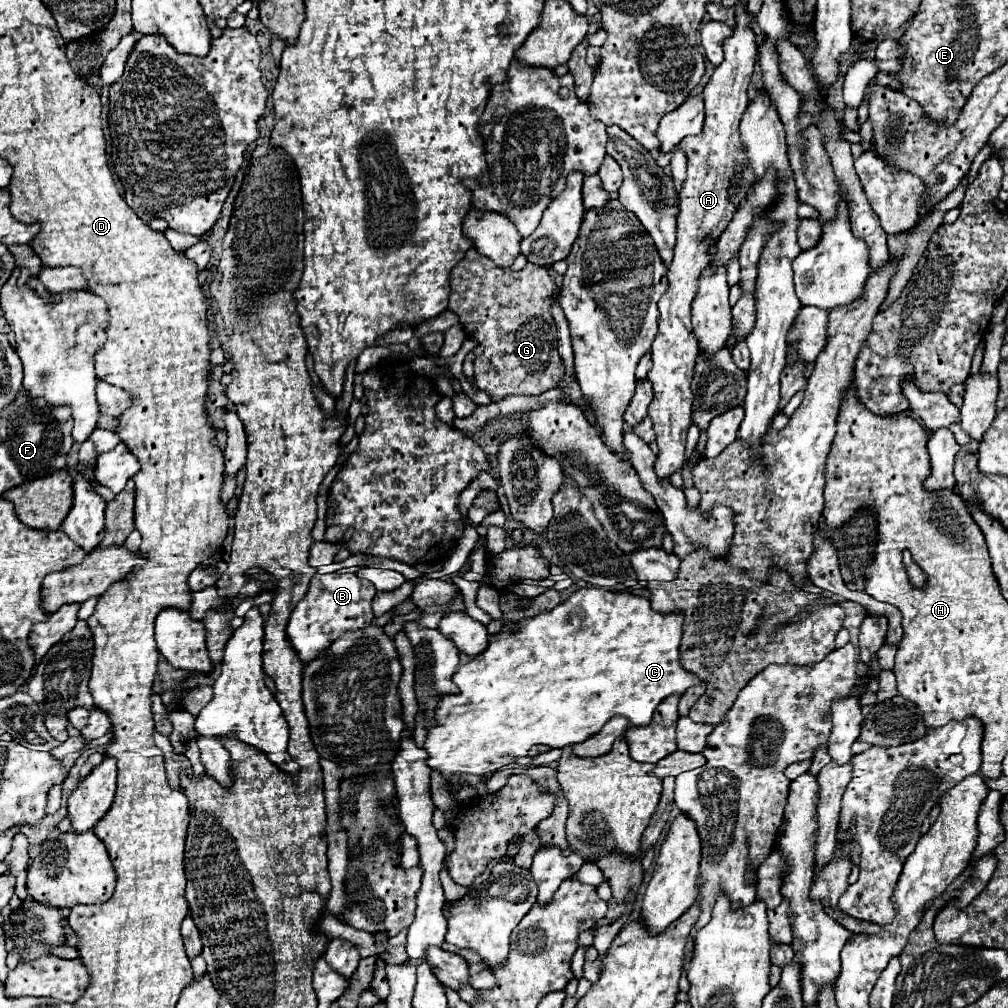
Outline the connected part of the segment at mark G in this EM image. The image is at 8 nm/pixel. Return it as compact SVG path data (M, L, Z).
M470 248L466 256L452 270L450 308L458 314L464 332L484 348L482 356L474 358L476 386L484 390L492 402L500 402L514 394L542 394L554 388L564 376L564 364L556 350L556 326L550 314L554 302L554 280L550 268L526 264L520 272L510 268L498 268L488 256L482 256L476 248Z

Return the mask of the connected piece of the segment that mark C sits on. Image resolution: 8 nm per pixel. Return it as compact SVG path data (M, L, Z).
M580 588L576 592L570 594L570 598L562 604L558 604L554 610L550 612L542 612L540 616L532 616L532 618L524 618L520 622L516 622L516 630L506 632L506 634L494 634L490 636L490 644L486 648L484 654L480 654L478 658L472 658L470 662L466 662L464 666L458 668L458 672L452 676L454 684L458 686L457 694L444 694L442 700L436 707L436 736L434 732L428 734L428 740L424 744L426 752L428 752L428 766L440 770L440 774L448 780L454 774L478 774L478 776L486 776L490 772L500 770L502 766L510 764L510 760L518 758L518 756L526 756L528 750L536 744L546 744L550 748L562 748L568 744L576 744L580 740L586 740L588 736L596 734L610 718L614 716L624 716L628 718L630 726L644 726L650 724L652 714L656 710L656 706L670 694L678 694L682 696L688 688L704 684L698 676L694 676L692 672L686 672L686 668L682 668L680 662L680 640L682 640L682 612L656 612L652 610L648 598L644 596L636 596L632 592L608 592L608 590L600 590L600 588Z

